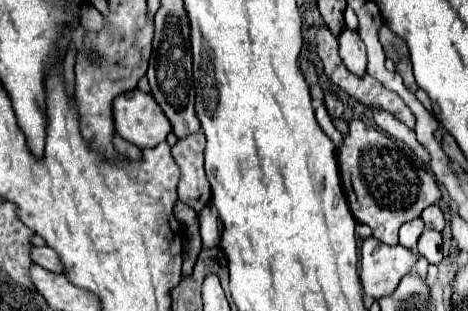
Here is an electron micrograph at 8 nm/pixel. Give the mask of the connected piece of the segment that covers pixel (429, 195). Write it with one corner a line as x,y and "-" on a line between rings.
361,120
349,122
349,136
337,150
341,186
357,222
367,224
373,236
385,244
397,244
401,224
421,216
421,212
441,200
441,190
431,174
407,156
387,134
367,126

